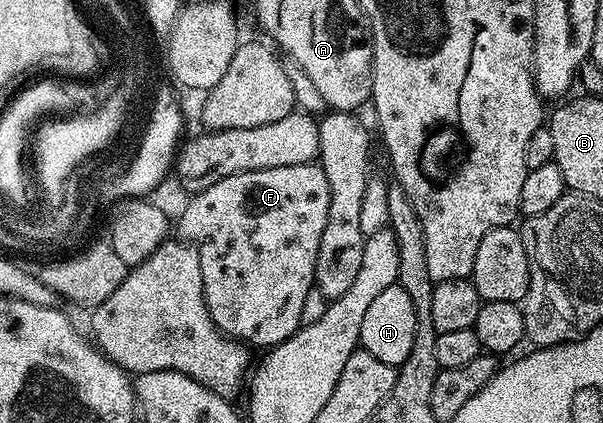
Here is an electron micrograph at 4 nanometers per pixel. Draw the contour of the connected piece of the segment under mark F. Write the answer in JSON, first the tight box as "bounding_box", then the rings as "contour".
{"bounding_box":[177,162,329,350],"contour":[[[312,162],[309,164],[298,164],[297,166],[277,166],[273,170],[249,170],[241,174],[229,174],[229,178],[221,178],[221,182],[213,182],[213,186],[209,186],[205,190],[194,193],[190,197],[191,200],[183,208],[183,213],[179,216],[179,224],[177,220],[177,232],[184,241],[194,242],[199,250],[199,257],[201,258],[201,282],[203,283],[203,293],[205,294],[205,306],[209,310],[209,318],[221,329],[224,336],[231,337],[232,340],[239,341],[240,344],[246,344],[252,349],[263,348],[262,350],[270,350],[276,344],[285,342],[296,330],[301,326],[301,309],[305,303],[305,298],[309,294],[309,290],[315,287],[315,267],[317,266],[317,246],[321,246],[321,230],[325,230],[325,222],[329,218],[329,182],[325,180],[325,174],[318,163]]]}

